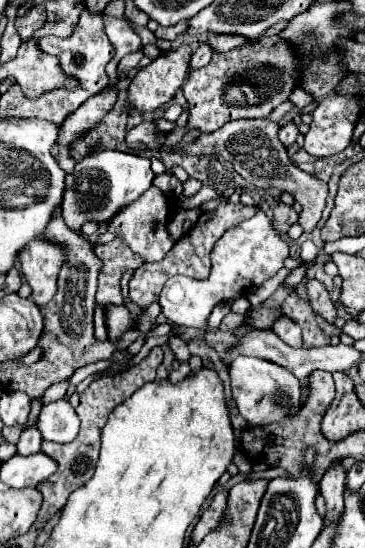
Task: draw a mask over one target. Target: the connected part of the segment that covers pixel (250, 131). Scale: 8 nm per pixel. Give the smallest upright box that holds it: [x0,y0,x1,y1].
[185,118,327,232]

